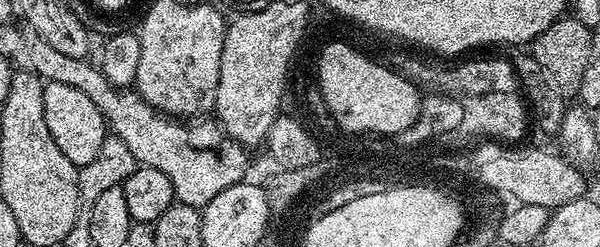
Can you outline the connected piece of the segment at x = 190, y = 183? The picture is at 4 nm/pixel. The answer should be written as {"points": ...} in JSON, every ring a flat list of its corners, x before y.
{"points":[[25,25,20,34,28,49,27,67,44,82,70,84,78,92,86,92,90,101,102,112,107,129,134,152,134,160,141,166,158,168,166,172,170,184,174,184,176,202,203,208,226,188,237,186,245,181,248,170,249,151,226,133,215,120,181,120,161,114,141,94,132,88,117,88,106,80,106,76,95,61,78,56,66,56,57,52,51,44,46,44,34,28]]}

